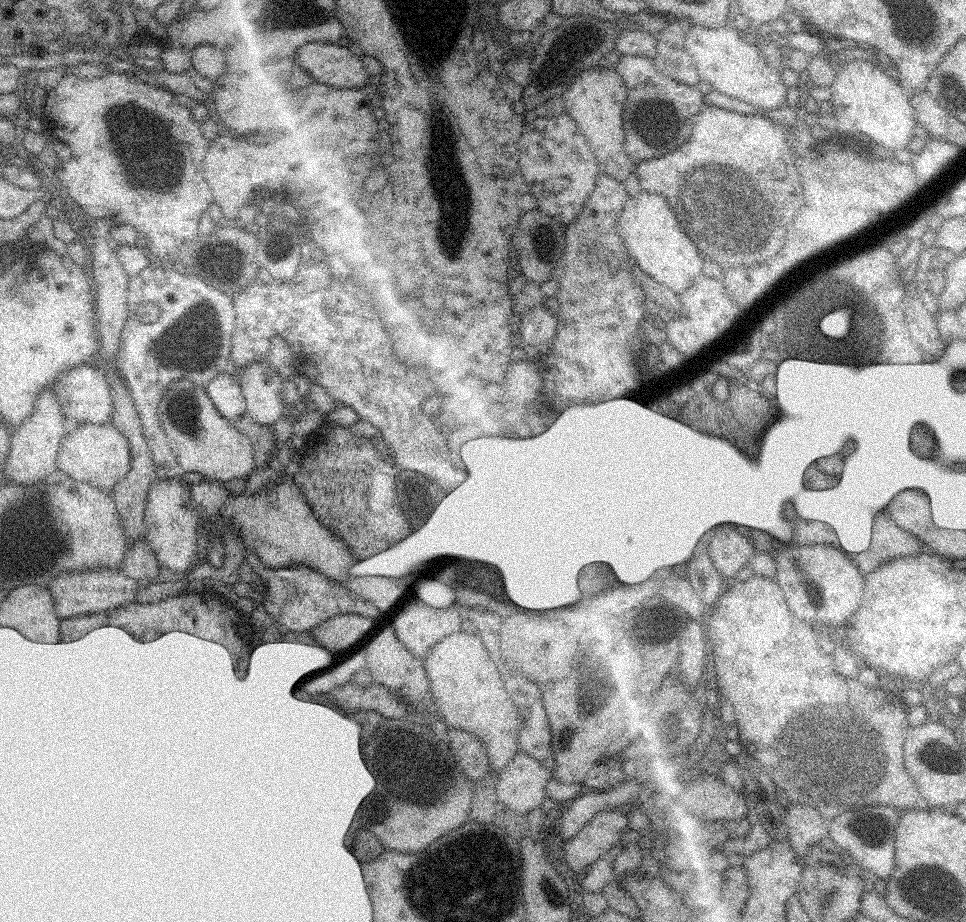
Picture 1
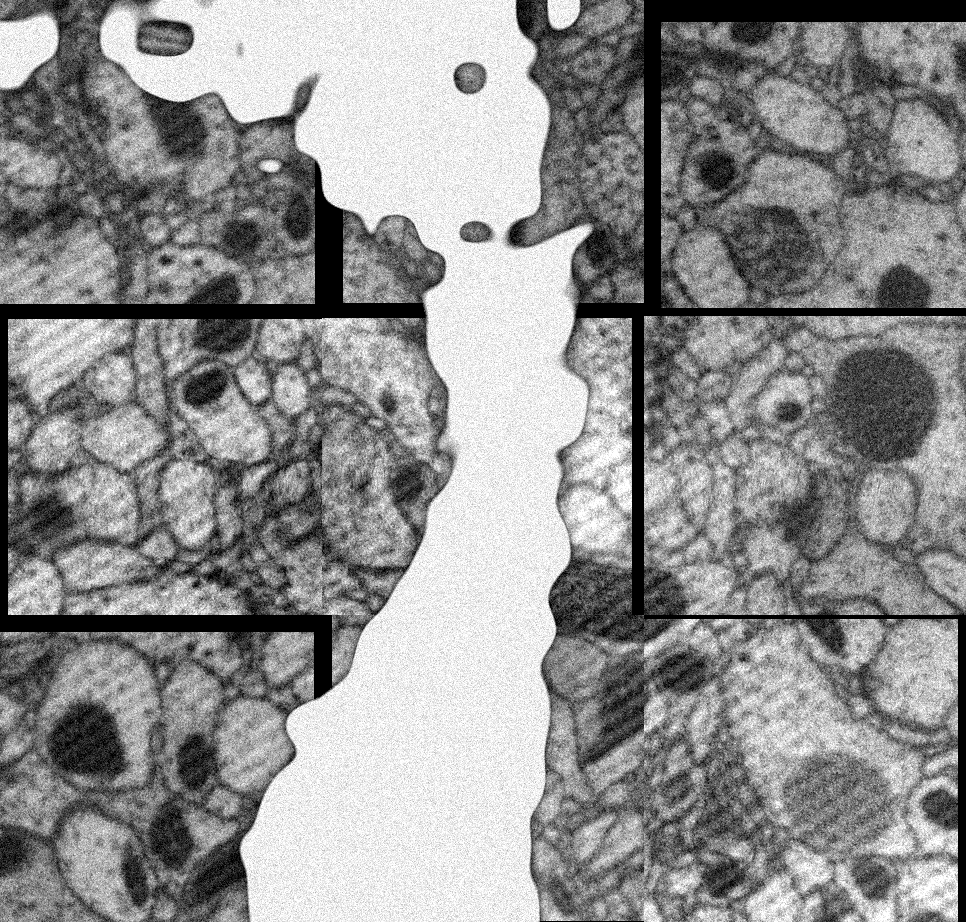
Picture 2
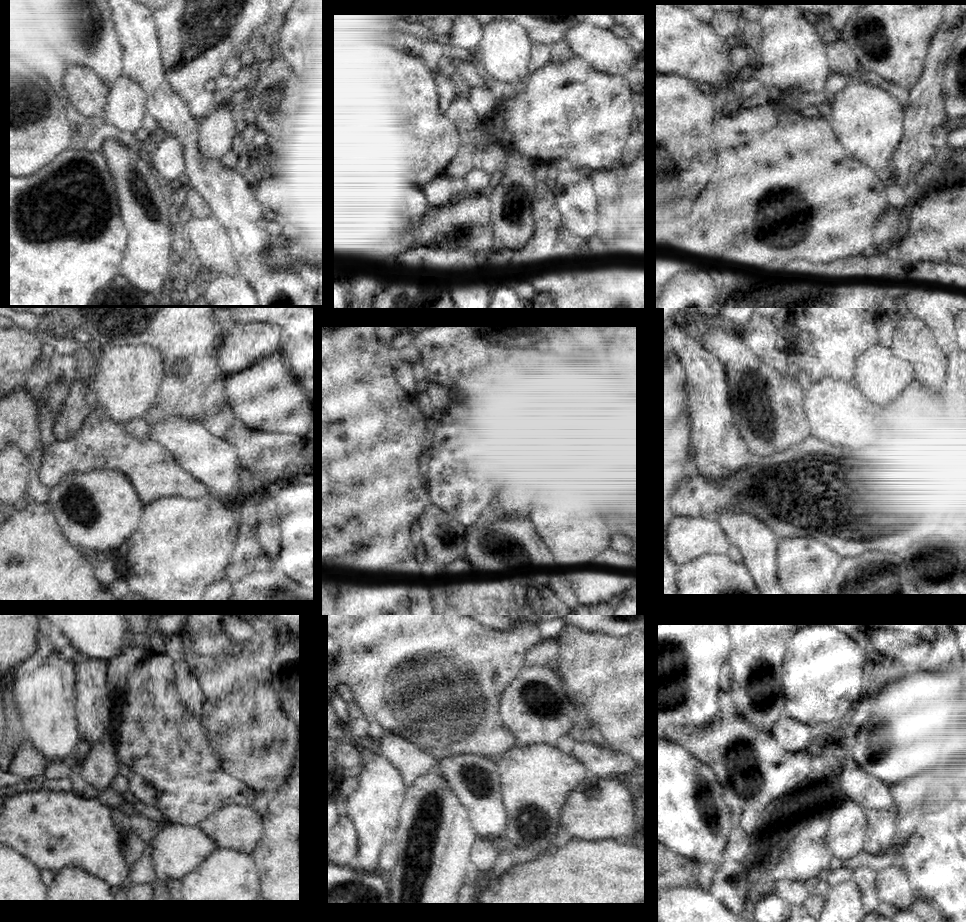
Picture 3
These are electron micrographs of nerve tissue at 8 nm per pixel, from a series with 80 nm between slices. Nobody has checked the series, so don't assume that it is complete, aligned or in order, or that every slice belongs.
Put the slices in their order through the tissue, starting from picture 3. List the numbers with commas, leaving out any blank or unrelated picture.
3, 2, 1

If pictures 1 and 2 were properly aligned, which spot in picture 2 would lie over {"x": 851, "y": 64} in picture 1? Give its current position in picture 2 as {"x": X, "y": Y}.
{"x": 906, "y": 111}

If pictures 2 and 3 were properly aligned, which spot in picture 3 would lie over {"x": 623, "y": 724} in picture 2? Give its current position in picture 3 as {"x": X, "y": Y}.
{"x": 203, "y": 36}

